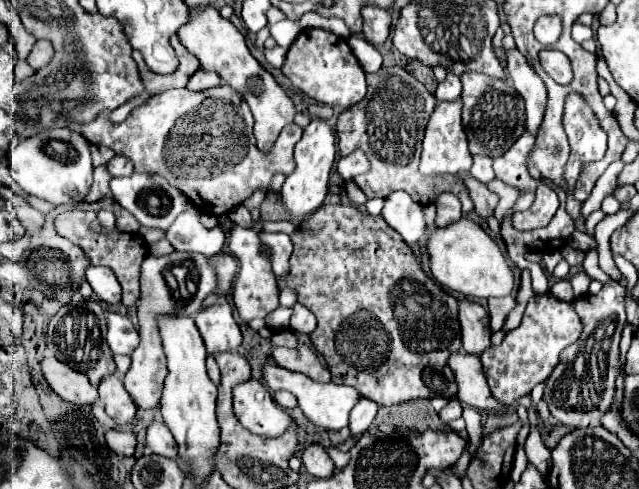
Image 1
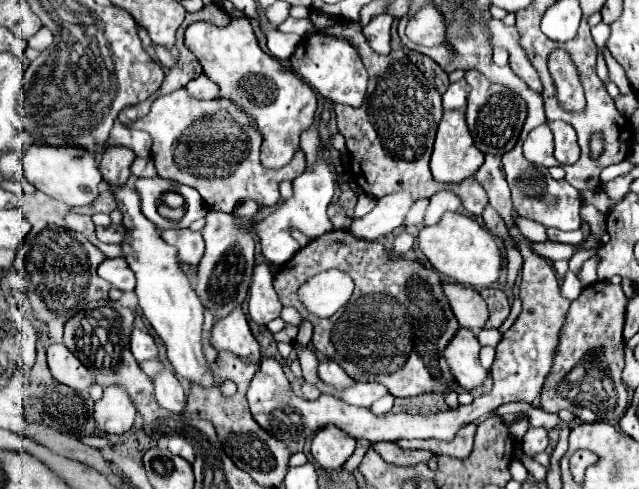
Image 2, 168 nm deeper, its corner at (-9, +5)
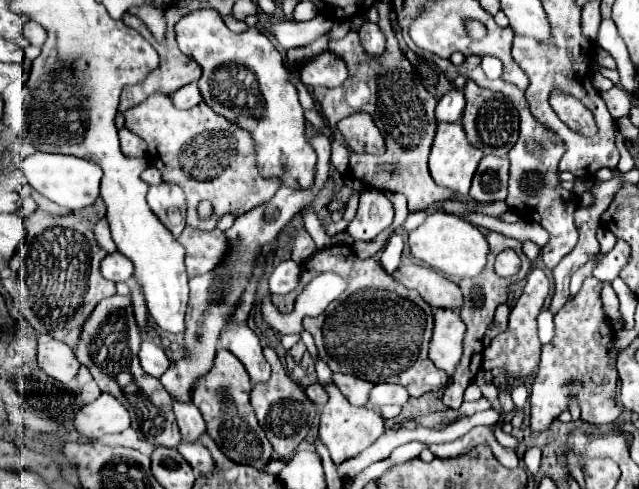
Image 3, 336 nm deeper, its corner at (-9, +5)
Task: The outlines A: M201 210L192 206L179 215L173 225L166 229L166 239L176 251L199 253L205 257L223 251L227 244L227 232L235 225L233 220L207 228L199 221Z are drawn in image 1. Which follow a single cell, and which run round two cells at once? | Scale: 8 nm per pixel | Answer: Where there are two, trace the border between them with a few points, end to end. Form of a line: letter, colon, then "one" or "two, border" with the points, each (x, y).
A: one

